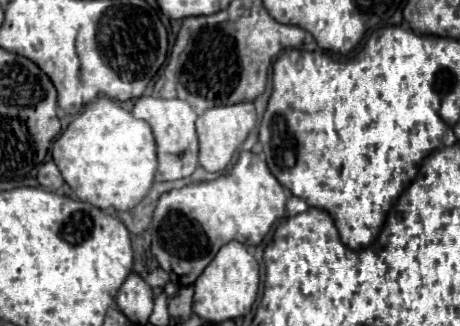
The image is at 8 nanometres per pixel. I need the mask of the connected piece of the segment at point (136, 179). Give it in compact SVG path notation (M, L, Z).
M98 98L86 106L86 110L70 122L64 134L52 146L52 158L62 172L66 184L76 190L76 196L84 202L94 204L96 208L114 208L114 210L132 210L150 190L156 174L156 140L148 122L136 120L132 116L136 100L117 102L110 98Z

